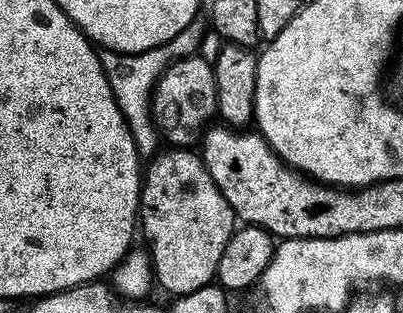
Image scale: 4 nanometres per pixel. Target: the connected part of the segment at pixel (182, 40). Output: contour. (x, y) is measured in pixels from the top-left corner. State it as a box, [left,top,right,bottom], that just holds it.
[98,18,202,157]

